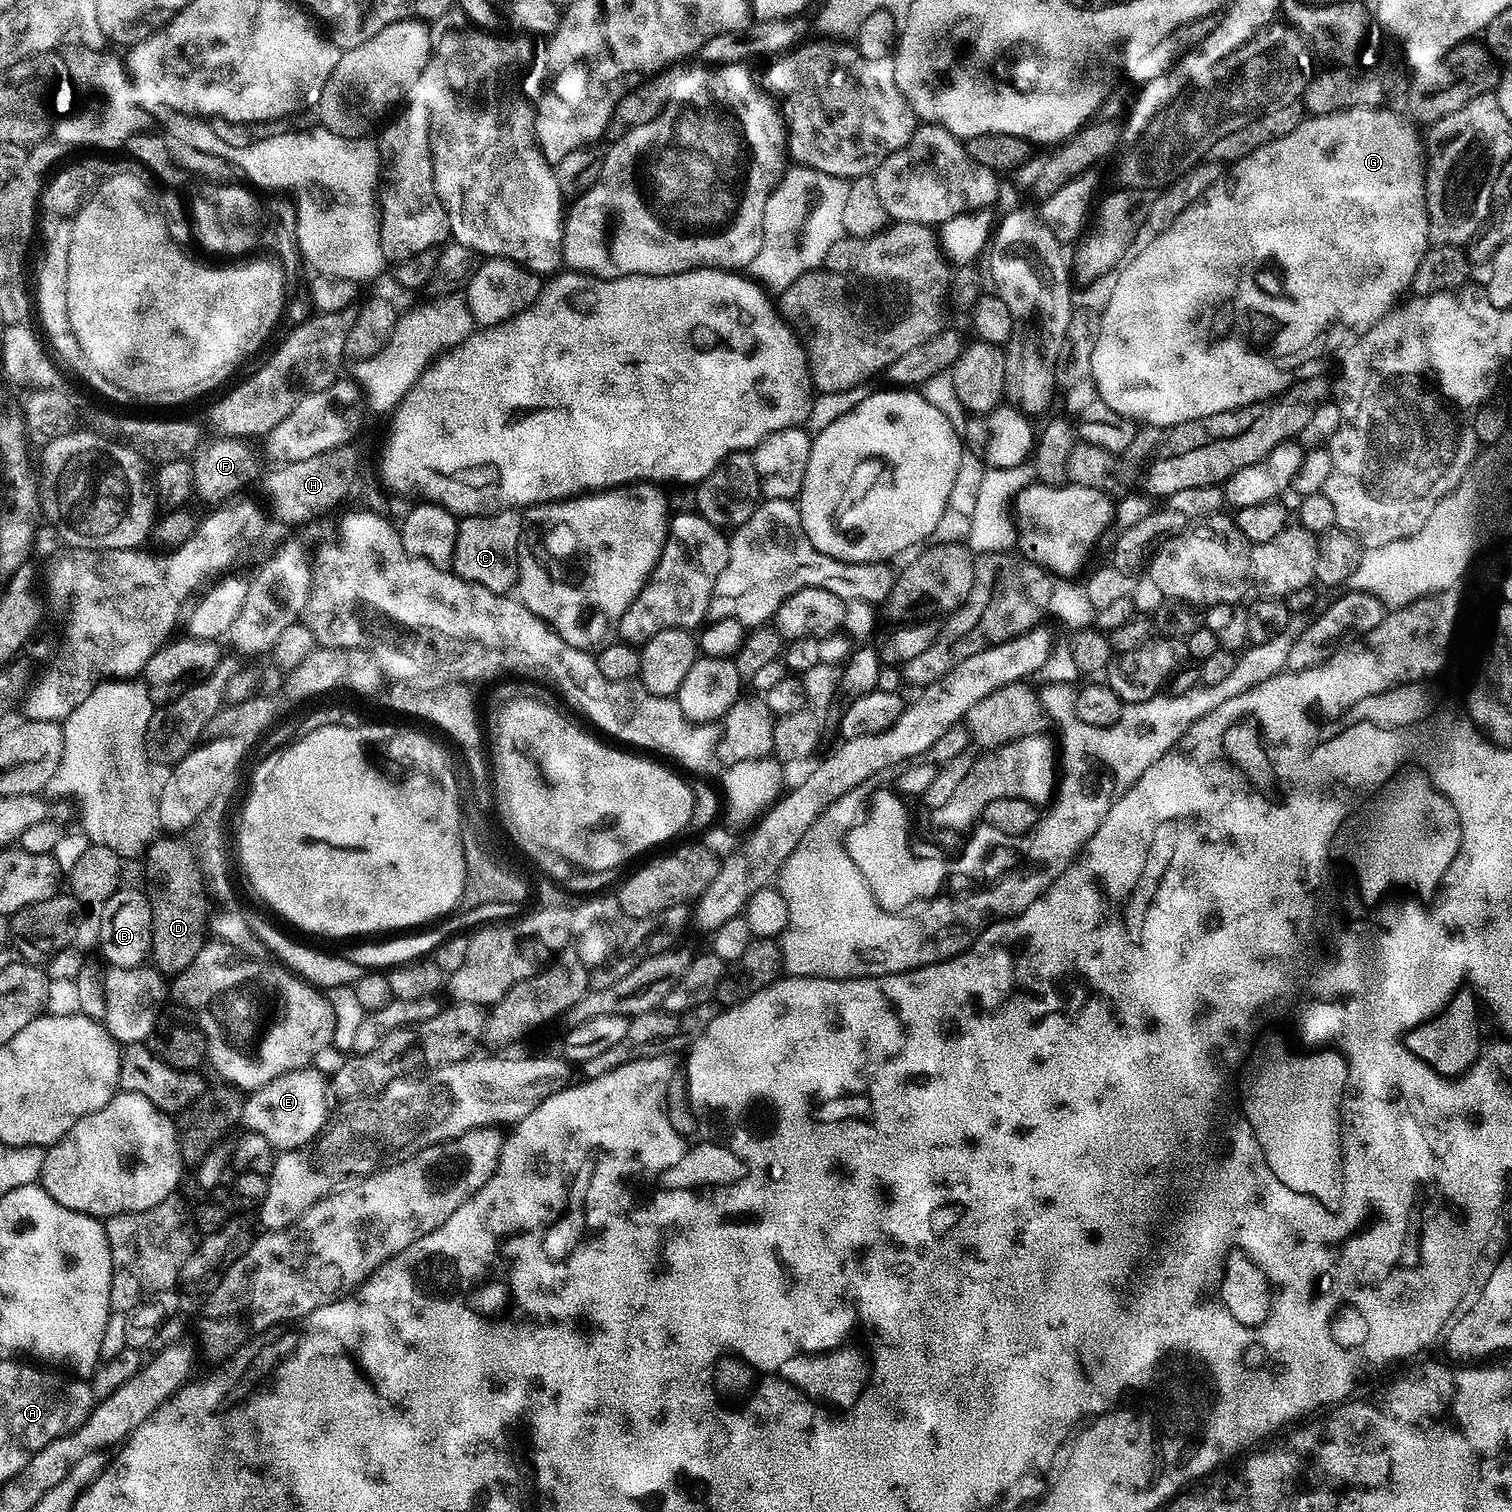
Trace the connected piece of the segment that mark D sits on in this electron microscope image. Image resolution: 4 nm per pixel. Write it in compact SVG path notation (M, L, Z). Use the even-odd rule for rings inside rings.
M172 834L163 838L153 840L143 853L143 887L146 889L152 911L151 961L158 972L175 976L190 966L192 960L197 957L198 950L204 948L204 931L208 932L210 928L210 896L206 891L205 878L199 872L194 854L185 841Z

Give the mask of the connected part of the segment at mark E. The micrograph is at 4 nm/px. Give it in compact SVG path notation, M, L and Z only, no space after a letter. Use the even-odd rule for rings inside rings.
M309 1066L286 1073L253 1091L243 1101L241 1125L249 1131L260 1133L278 1152L288 1152L308 1144L324 1128L330 1114L330 1107L326 1104L328 1088L325 1077L323 1080L321 1074L314 1069Z

